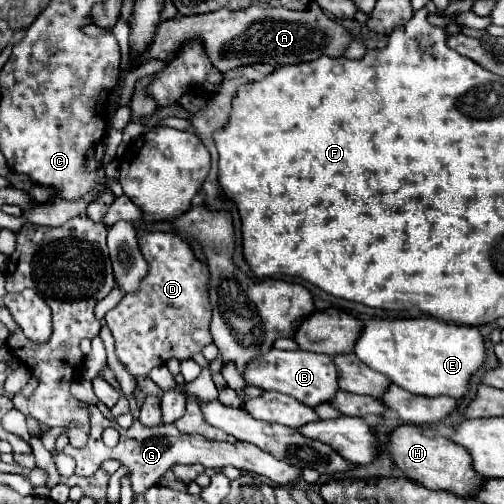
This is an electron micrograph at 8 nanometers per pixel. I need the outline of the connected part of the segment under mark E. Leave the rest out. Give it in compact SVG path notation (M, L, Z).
M435 318L369 320L355 344L355 354L369 368L389 376L397 386L421 396L451 396L463 400L473 374L483 368L487 354L483 336L473 326L459 326Z

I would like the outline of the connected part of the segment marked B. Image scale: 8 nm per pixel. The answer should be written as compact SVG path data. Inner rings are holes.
M273 348L269 350L269 354L257 358L255 362L249 362L243 378L247 384L259 386L263 390L289 394L311 408L331 402L331 398L335 398L339 390L339 372L335 368L333 358L327 354L315 354L315 352L303 352L303 350L285 352L285 350Z

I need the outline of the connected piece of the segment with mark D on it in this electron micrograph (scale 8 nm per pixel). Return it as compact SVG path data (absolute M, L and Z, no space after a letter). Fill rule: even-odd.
M151 232L139 236L141 252L149 264L149 274L137 294L127 294L107 312L105 324L115 338L117 360L135 378L151 368L167 364L171 358L183 362L211 344L211 304L209 270L195 256L191 246L175 234Z

